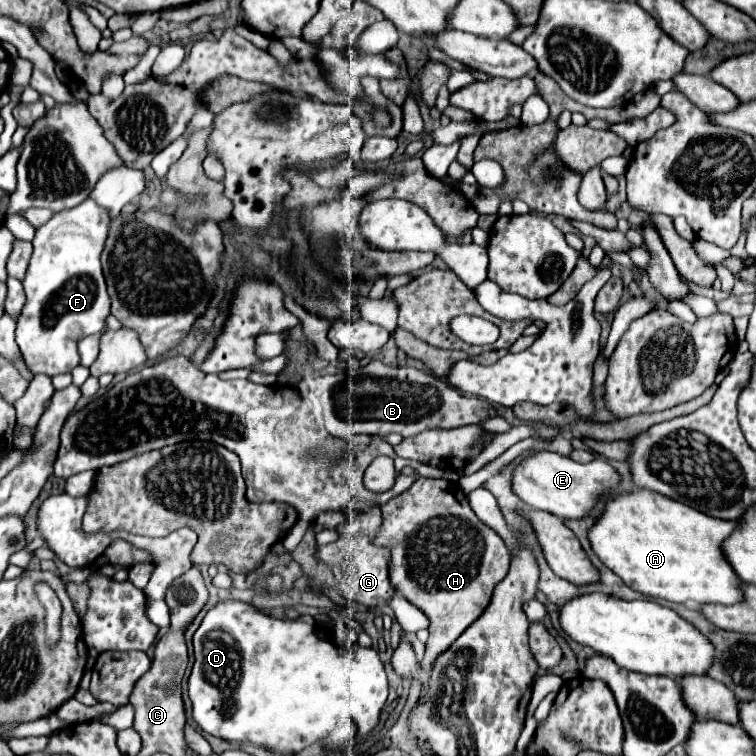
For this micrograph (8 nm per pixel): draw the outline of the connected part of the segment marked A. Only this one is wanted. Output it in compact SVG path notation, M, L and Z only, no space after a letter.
M634 488L632 492L616 494L608 504L600 520L588 532L592 550L598 558L618 574L632 590L650 598L662 598L676 604L738 604L744 602L742 580L728 562L722 544L738 528L736 520L712 518L700 510L694 510L682 502L664 498L662 494Z

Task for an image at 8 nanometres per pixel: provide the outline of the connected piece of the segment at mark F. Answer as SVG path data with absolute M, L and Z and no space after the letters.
M88 198L74 208L54 214L46 224L36 228L36 236L32 240L34 254L22 280L22 286L26 290L26 306L16 328L16 344L20 346L24 362L32 374L56 376L72 372L72 368L78 366L80 360L76 352L76 342L84 336L104 330L106 326L104 320L110 314L110 296L106 292L100 254L104 250L108 226L110 226L108 212Z

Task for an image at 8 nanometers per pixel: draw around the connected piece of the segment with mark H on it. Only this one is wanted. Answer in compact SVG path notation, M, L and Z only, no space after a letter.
M416 478L412 488L398 498L392 498L392 502L382 508L382 516L384 524L376 536L376 544L388 546L392 552L392 584L404 594L406 600L416 604L430 618L430 638L426 642L422 668L432 672L436 658L446 652L488 606L494 586L508 574L510 554L504 540L492 528L480 522L460 486L450 480Z

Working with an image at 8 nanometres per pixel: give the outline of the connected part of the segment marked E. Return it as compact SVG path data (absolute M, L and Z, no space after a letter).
M542 450L542 452L534 452L526 456L516 466L512 488L532 510L546 510L560 518L564 516L564 518L578 520L578 518L588 516L598 506L598 502L606 494L606 488L614 488L620 482L622 482L622 476L606 460L594 460L590 464L580 464L556 452Z

